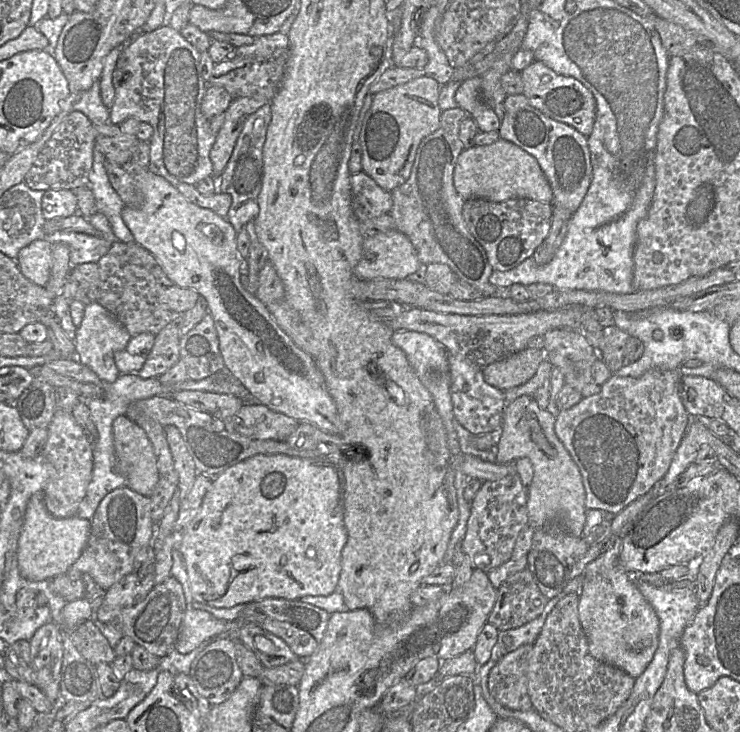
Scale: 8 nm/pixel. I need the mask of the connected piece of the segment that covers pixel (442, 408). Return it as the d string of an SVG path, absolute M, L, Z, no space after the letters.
M397 330L392 334L392 342L400 348L406 355L406 358L418 376L421 383L427 388L433 397L436 409L443 421L447 434L448 447L452 455L458 455L461 450L459 446L458 436L453 426L453 405L450 396L450 373L448 363L448 353L443 344L435 340L426 333Z

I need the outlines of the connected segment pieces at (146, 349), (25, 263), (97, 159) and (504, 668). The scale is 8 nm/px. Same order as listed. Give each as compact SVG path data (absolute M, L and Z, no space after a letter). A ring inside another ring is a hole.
M143 332L131 337L126 348L114 354L115 364L121 374L138 373L155 342L156 335Z
M35 240L22 248L17 257L22 274L33 283L45 287L51 274L52 250L53 245L46 240Z
M95 147L92 169L89 175L89 187L95 197L97 213L106 216L116 240L124 243L135 242L131 231L122 219L121 212L125 204L108 179L105 162L105 156Z
M525 644L500 658L488 675L488 690L511 710L533 709L528 693L528 663L533 645Z

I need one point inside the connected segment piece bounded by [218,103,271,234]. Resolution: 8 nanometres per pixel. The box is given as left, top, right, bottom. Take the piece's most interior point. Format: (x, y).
(242, 178)

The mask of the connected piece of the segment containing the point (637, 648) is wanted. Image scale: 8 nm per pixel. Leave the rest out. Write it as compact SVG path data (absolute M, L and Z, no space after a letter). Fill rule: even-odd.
M619 534L612 547L592 561L583 573L578 605L579 621L587 637L589 653L598 661L623 670L632 678L638 678L651 662L659 643L659 619L636 586L633 575L619 564L622 536Z

